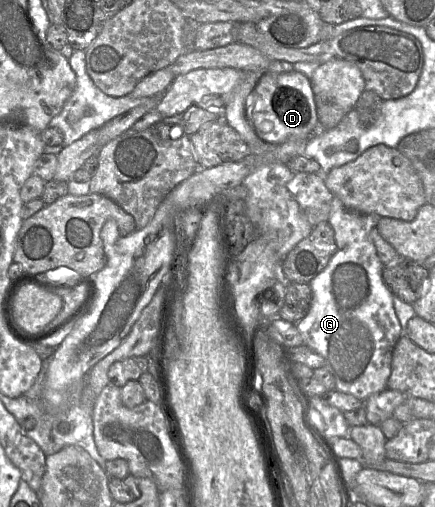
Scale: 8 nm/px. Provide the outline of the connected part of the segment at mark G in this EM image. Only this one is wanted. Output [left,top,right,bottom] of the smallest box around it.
[296,197,403,401]

